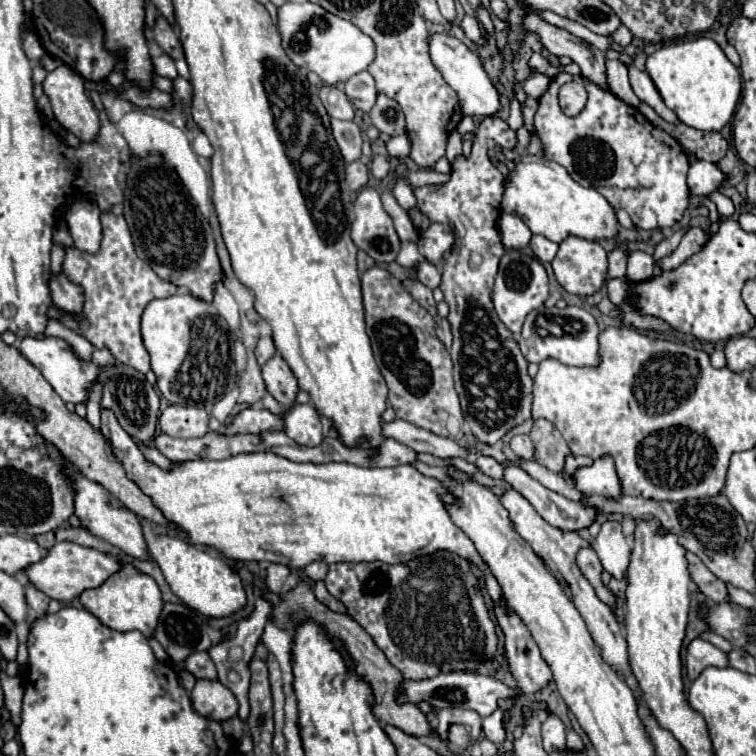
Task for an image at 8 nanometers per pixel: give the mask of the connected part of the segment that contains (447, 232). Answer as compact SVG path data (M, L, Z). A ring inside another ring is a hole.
M430 223L430 227L424 233L420 233L418 251L420 255L426 257L428 263L438 267L444 261L444 255L452 249L452 243L454 243L454 233L448 225Z

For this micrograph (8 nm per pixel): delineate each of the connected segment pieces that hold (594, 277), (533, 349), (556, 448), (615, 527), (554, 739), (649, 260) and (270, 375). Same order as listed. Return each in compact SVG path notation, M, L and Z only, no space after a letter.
M566 237L552 261L558 283L574 295L588 297L602 289L608 271L608 255L596 241Z
M540 307L528 313L516 341L530 363L556 359L562 365L598 365L598 333L596 319L582 307Z
M536 419L530 437L536 445L536 461L554 473L560 473L564 469L566 455L570 455L570 449L560 431L550 421Z
M618 521L602 523L602 531L598 533L592 547L598 553L602 567L612 577L622 579L626 575L628 561L630 561L630 545L626 543L622 535L622 525Z
M554 713L548 715L548 719L542 725L542 739L544 739L544 751L548 754L562 751L566 747L566 729L558 715Z
M634 250L627 259L626 276L631 281L640 282L653 276L654 263L658 254L650 255L640 250Z
M276 353L264 367L262 367L262 377L266 381L268 393L284 407L292 407L296 403L296 393L300 391L298 381L284 361L280 353Z

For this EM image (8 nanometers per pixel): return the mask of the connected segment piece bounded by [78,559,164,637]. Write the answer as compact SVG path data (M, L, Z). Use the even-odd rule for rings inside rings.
M118 559L118 561L120 561L118 573L108 577L108 581L104 581L96 589L84 589L84 593L80 593L78 599L90 613L94 613L110 629L116 629L116 631L134 631L136 629L144 633L146 637L152 637L162 605L164 605L160 589L150 575L138 571L132 563L124 559Z

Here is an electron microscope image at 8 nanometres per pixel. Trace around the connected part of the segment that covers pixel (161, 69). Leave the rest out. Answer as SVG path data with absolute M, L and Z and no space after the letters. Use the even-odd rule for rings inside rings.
M162 53L160 57L152 57L152 65L154 65L154 71L158 73L158 75L166 75L166 77L170 77L170 79L174 79L176 77L176 66L174 59L170 59L166 53Z

